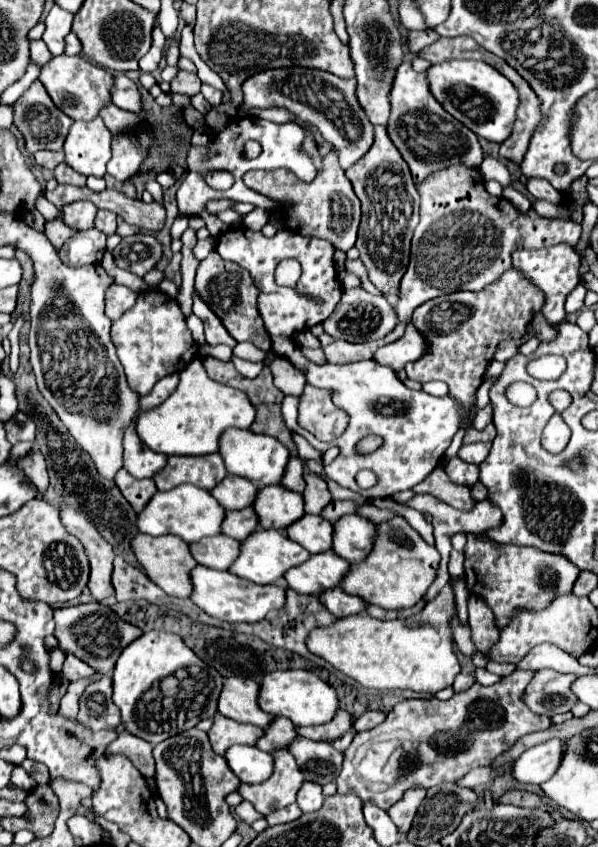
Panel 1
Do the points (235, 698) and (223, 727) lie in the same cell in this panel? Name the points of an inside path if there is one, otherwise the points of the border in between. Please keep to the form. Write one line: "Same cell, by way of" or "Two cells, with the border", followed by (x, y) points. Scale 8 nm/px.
Two cells, with the border (218, 712), (228, 717), (228, 719), (236, 720), (238, 723), (256, 725), (256, 727), (261, 727), (264, 730)

